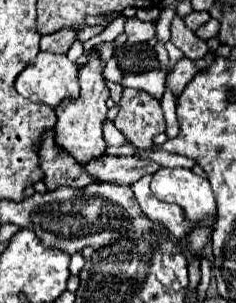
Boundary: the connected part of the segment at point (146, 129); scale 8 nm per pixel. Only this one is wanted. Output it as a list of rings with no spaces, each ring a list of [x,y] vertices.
[[[123,88],[123,98],[119,106],[121,110],[115,118],[115,126],[137,148],[153,148],[153,138],[165,132],[165,120],[159,100],[151,98],[143,90]]]

